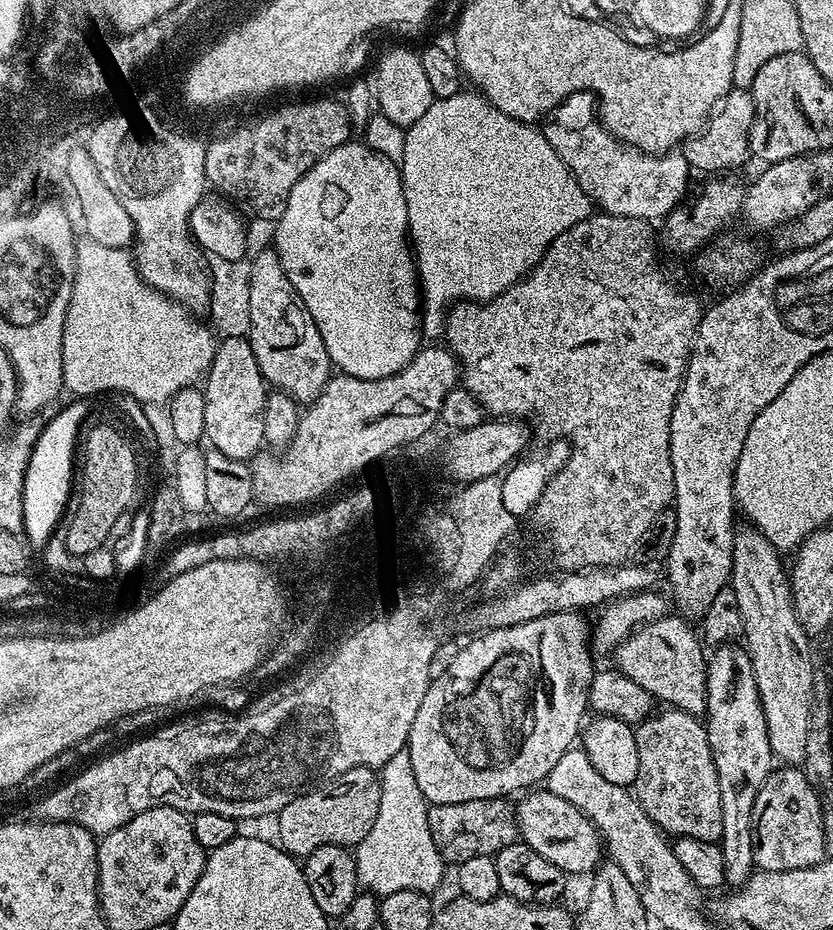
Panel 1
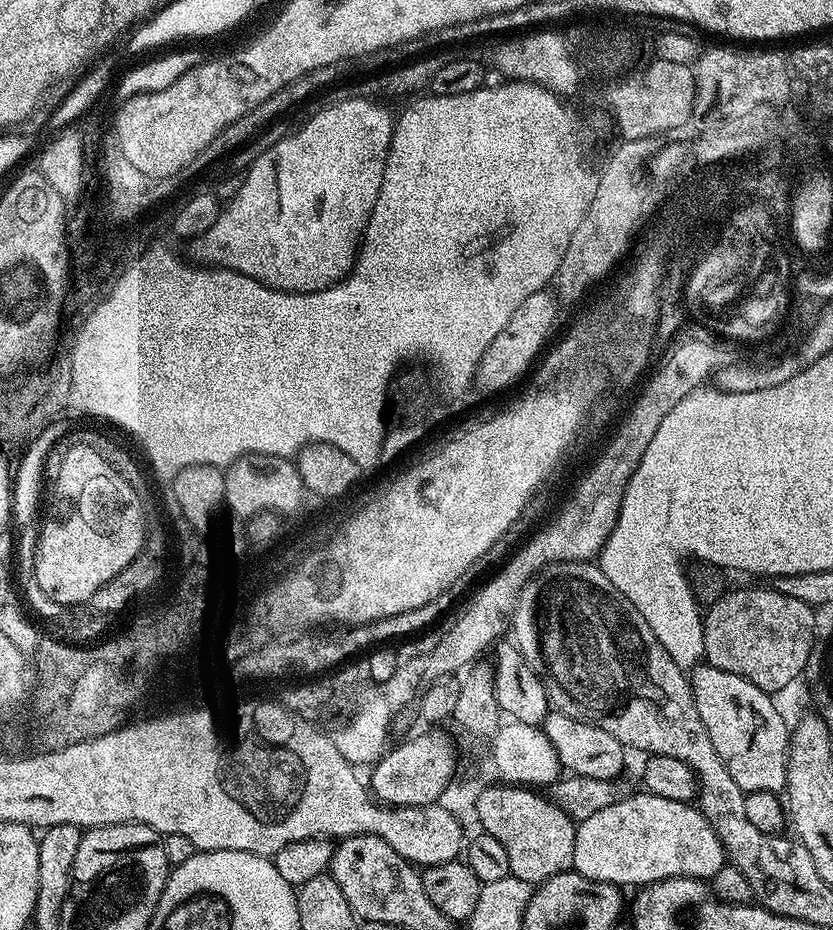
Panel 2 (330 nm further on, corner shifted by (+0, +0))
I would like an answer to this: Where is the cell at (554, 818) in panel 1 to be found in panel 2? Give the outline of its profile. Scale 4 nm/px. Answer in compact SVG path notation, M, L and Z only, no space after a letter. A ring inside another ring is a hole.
M641 791L576 824L573 869L591 880L647 886L675 876L711 881L724 869L724 847L699 807Z

